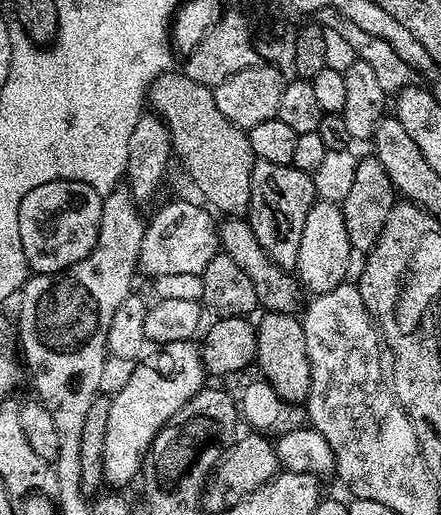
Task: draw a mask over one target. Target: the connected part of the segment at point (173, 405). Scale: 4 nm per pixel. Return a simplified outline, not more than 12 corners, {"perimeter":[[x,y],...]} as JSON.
{"perimeter":[[168,340],[111,396],[103,478],[123,490],[205,387],[195,340]]}

